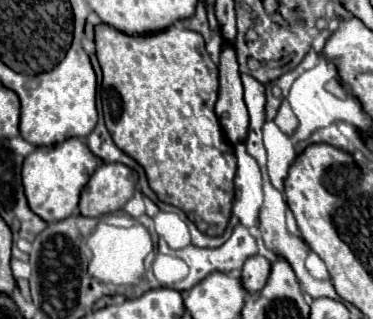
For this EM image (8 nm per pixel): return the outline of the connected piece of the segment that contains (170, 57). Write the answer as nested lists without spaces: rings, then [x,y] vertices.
[[[100,23],[94,29],[94,41],[96,57],[102,67],[102,111],[114,143],[144,167],[148,183],[160,201],[180,207],[202,233],[222,235],[234,201],[236,157],[214,113],[218,69],[204,49],[202,35],[176,25],[148,35],[126,35]]]

